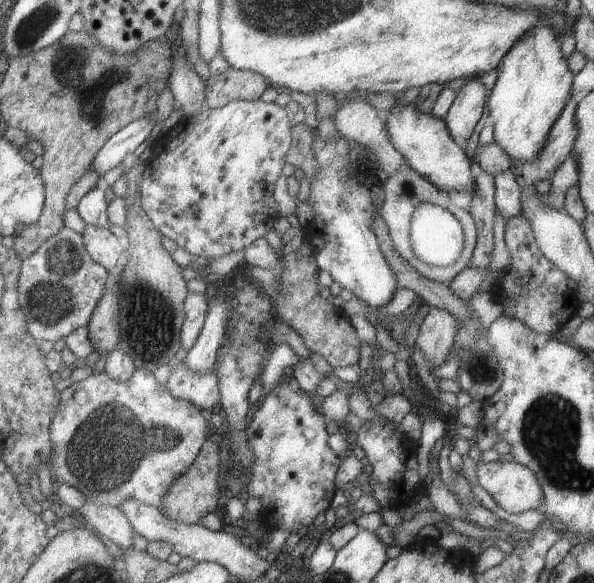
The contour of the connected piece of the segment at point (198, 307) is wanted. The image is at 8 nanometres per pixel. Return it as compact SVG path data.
M189 291L184 301L185 321L182 327L181 347L190 350L198 340L209 307L208 295Z

